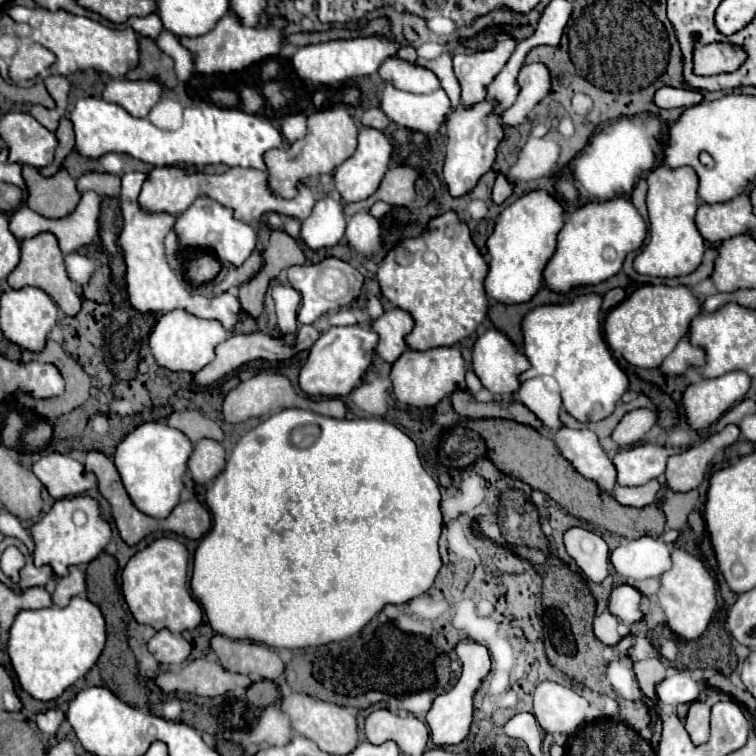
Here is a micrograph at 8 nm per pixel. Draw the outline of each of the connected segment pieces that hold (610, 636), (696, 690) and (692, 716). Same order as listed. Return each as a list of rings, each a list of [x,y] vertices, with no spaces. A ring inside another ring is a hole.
[[[604,611],[602,615],[598,615],[594,619],[594,635],[604,643],[604,645],[610,645],[614,647],[622,637],[618,635],[618,619],[610,613],[610,611]]]
[[[672,673],[662,683],[658,683],[656,693],[660,703],[680,705],[680,703],[694,703],[700,697],[702,687],[684,673]]]
[[[715,690],[704,703],[702,703],[702,701],[696,701],[694,705],[690,705],[690,711],[688,711],[688,717],[686,717],[686,721],[684,721],[684,727],[686,727],[690,739],[692,739],[692,743],[694,743],[696,747],[708,743],[708,739],[710,739],[710,731],[708,731],[710,707],[712,707],[714,703],[718,703],[720,699],[728,699],[728,695]]]

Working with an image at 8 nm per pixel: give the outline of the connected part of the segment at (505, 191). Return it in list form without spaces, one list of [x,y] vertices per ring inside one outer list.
[[[498,173],[496,183],[494,183],[494,191],[492,191],[492,201],[500,205],[502,201],[506,201],[506,199],[512,195],[512,191],[514,191],[514,183],[508,181],[506,175]]]

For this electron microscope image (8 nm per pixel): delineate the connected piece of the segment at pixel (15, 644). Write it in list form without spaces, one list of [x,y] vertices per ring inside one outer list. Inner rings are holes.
[[[72,597],[68,607],[20,611],[8,637],[8,655],[18,681],[34,699],[50,701],[82,679],[98,661],[106,643],[106,621],[98,605],[86,597]]]

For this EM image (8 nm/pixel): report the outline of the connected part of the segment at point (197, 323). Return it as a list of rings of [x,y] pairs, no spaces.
[[[174,309],[160,315],[152,335],[150,335],[150,349],[158,365],[170,371],[188,371],[198,373],[204,365],[214,359],[214,347],[228,337],[228,331],[216,319],[200,319],[184,309]]]

